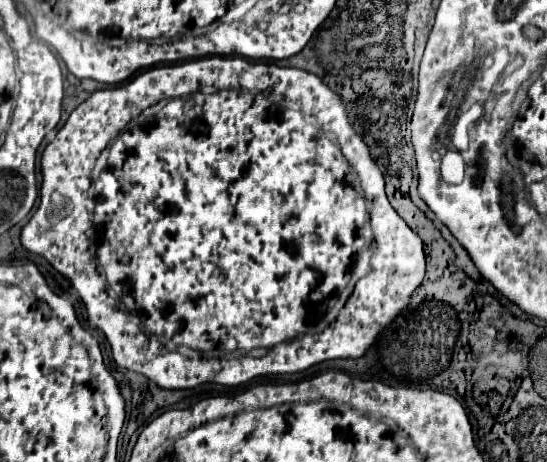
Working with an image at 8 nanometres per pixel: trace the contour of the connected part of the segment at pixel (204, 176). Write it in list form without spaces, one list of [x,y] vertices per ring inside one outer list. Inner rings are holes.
[[[213,55],[213,56],[211,56],[211,57],[209,57],[209,56],[206,56],[206,57],[201,57],[201,58],[198,58],[198,59],[193,59],[193,60],[188,60],[188,61],[185,61],[185,62],[179,62],[179,63],[177,63],[177,64],[161,64],[161,66],[155,66],[155,68],[149,68],[149,70],[145,70],[145,72],[141,72],[141,74],[137,74],[137,76],[135,76],[135,78],[131,78],[131,80],[129,80],[129,82],[125,82],[125,84],[119,84],[119,86],[113,86],[113,88],[105,88],[105,90],[97,90],[97,92],[93,92],[93,94],[91,94],[91,98],[89,98],[89,100],[85,100],[85,102],[83,102],[83,104],[79,104],[79,106],[77,106],[77,108],[75,108],[75,110],[73,110],[73,112],[71,112],[71,116],[69,116],[69,118],[67,118],[67,122],[65,122],[65,126],[63,126],[63,128],[61,128],[61,130],[59,130],[59,132],[57,132],[57,136],[55,136],[55,140],[53,140],[53,142],[51,142],[51,144],[47,144],[47,148],[45,148],[45,152],[43,152],[43,158],[41,158],[41,170],[43,170],[43,184],[41,184],[41,204],[39,204],[39,208],[37,208],[37,212],[35,212],[35,214],[33,214],[33,218],[31,218],[31,220],[29,220],[29,222],[27,222],[27,226],[25,226],[25,228],[23,228],[23,232],[21,232],[21,244],[23,244],[23,246],[25,246],[25,248],[27,248],[27,250],[29,250],[29,252],[33,252],[33,254],[39,254],[39,256],[43,256],[43,258],[45,258],[45,260],[47,260],[47,262],[49,262],[49,264],[51,264],[51,266],[53,266],[53,268],[55,268],[55,270],[57,270],[57,272],[61,272],[61,274],[63,274],[63,276],[65,276],[65,278],[69,278],[69,280],[71,280],[71,284],[73,284],[73,288],[75,288],[75,290],[77,290],[77,292],[79,292],[79,296],[81,296],[81,300],[83,300],[83,302],[85,302],[85,306],[87,306],[87,316],[89,316],[89,322],[91,322],[91,324],[93,324],[93,326],[97,326],[97,328],[101,328],[101,330],[103,330],[103,332],[105,332],[105,336],[107,336],[107,340],[109,340],[109,344],[111,344],[111,350],[113,350],[113,360],[115,360],[115,362],[117,362],[117,366],[121,366],[121,368],[127,368],[127,370],[133,370],[133,372],[139,372],[139,374],[143,374],[143,376],[147,376],[147,378],[149,378],[149,380],[153,380],[153,382],[157,382],[157,384],[159,384],[159,386],[161,386],[161,388],[195,388],[195,386],[199,386],[199,384],[203,384],[203,382],[217,382],[217,384],[223,384],[223,386],[237,386],[237,384],[245,384],[245,382],[249,382],[249,380],[251,380],[251,379],[253,379],[253,378],[257,378],[257,376],[269,376],[269,374],[295,374],[295,372],[303,372],[303,370],[305,370],[305,368],[309,368],[309,366],[313,366],[313,364],[319,364],[319,362],[323,362],[323,360],[333,360],[333,358],[359,358],[359,356],[363,356],[363,354],[365,354],[365,352],[367,352],[367,348],[369,348],[369,346],[371,346],[371,344],[373,344],[373,342],[375,342],[375,338],[377,338],[377,336],[379,336],[379,334],[381,334],[381,332],[383,332],[383,330],[385,330],[385,326],[389,326],[389,324],[391,324],[391,320],[395,320],[395,316],[397,316],[397,312],[401,312],[401,310],[403,310],[403,308],[407,308],[407,306],[409,306],[409,298],[411,298],[411,294],[413,294],[413,290],[415,290],[415,288],[417,288],[417,286],[419,286],[419,284],[421,284],[421,282],[423,282],[423,276],[425,276],[425,254],[423,254],[423,242],[422,242],[422,240],[421,240],[421,238],[419,238],[419,236],[417,236],[417,234],[415,234],[415,232],[413,232],[413,230],[411,230],[411,228],[409,228],[409,226],[407,226],[407,224],[406,224],[406,222],[405,222],[405,220],[403,220],[403,218],[401,218],[401,216],[399,216],[399,214],[397,214],[397,212],[395,212],[395,210],[393,210],[393,208],[391,208],[391,204],[389,204],[389,200],[387,200],[387,196],[385,196],[385,190],[383,190],[383,184],[385,184],[385,182],[383,182],[383,174],[381,174],[381,170],[379,170],[379,168],[377,168],[377,164],[375,164],[375,162],[373,162],[373,158],[371,158],[371,154],[369,154],[369,148],[367,148],[367,146],[365,146],[365,142],[363,142],[363,140],[361,140],[361,138],[359,138],[359,136],[357,136],[357,134],[355,134],[355,130],[353,130],[353,128],[351,128],[351,126],[349,126],[349,122],[347,122],[347,114],[345,114],[345,108],[343,108],[343,106],[341,106],[341,100],[339,100],[339,96],[335,96],[335,94],[333,94],[333,92],[331,92],[331,90],[329,90],[329,88],[327,88],[327,86],[323,86],[323,82],[321,82],[321,80],[319,80],[319,78],[317,78],[317,76],[313,76],[313,74],[309,74],[309,72],[305,72],[305,70],[299,70],[299,68],[279,68],[279,66],[277,66],[277,65],[275,65],[275,64],[261,64],[261,62],[249,62],[249,60],[243,60],[243,57],[240,57],[240,56],[236,56],[236,57],[235,57],[235,58],[234,58],[234,57],[233,57],[233,56],[228,56],[228,57],[226,57],[226,56],[217,56],[217,55]],[[161,100],[169,100],[169,102],[167,102],[167,104],[165,104],[165,106],[163,106],[163,108],[161,108],[161,110],[159,110],[159,112],[157,112],[157,114],[155,114],[155,116],[153,116],[153,118],[149,118],[149,120],[147,120],[147,122],[145,122],[145,124],[137,124],[137,122],[135,122],[135,120],[137,120],[137,118],[139,118],[139,116],[141,116],[141,114],[143,114],[143,112],[145,112],[145,110],[147,110],[147,108],[149,108],[149,106],[155,106],[155,104],[157,104],[157,102],[161,102]],[[111,140],[113,140],[113,144],[111,144],[111,154],[109,154],[109,168],[107,168],[107,170],[105,170],[105,172],[103,172],[103,174],[101,174],[101,176],[99,176],[99,180],[97,180],[97,186],[95,186],[95,188],[93,188],[93,190],[95,190],[95,194],[97,194],[97,192],[99,192],[99,194],[97,194],[97,196],[93,196],[93,198],[91,198],[91,194],[89,194],[89,188],[91,188],[91,172],[93,172],[93,166],[95,166],[95,162],[97,162],[97,158],[99,158],[99,154],[101,154],[101,152],[103,152],[103,150],[105,150],[105,142],[111,142]],[[349,174],[353,174],[353,176],[357,176],[357,182],[359,182],[359,188],[361,188],[361,190],[363,190],[363,196],[361,196],[361,194],[357,194],[357,192],[355,192],[355,188],[353,188],[353,186],[357,186],[357,184],[347,184],[347,178],[345,178],[345,176],[349,176]],[[365,222],[369,222],[369,224],[371,224],[371,230],[373,230],[373,256],[371,256],[371,270],[369,270],[369,274],[367,274],[367,276],[363,276],[363,278],[361,278],[361,280],[359,280],[359,282],[357,282],[357,286],[355,286],[355,288],[353,288],[353,292],[351,292],[351,296],[349,296],[349,298],[347,298],[347,302],[345,302],[345,306],[343,306],[343,308],[341,308],[341,312],[339,312],[339,316],[337,316],[337,318],[335,318],[335,322],[331,322],[331,324],[329,324],[329,326],[327,326],[327,328],[325,328],[325,330],[321,330],[321,332],[317,332],[317,334],[307,334],[307,336],[305,336],[305,332],[307,332],[307,322],[305,322],[305,318],[307,318],[307,304],[325,304],[325,302],[329,302],[329,300],[331,300],[331,294],[333,294],[333,292],[335,292],[335,290],[339,290],[339,288],[345,288],[345,286],[347,286],[347,282],[349,282],[349,264],[351,264],[351,256],[353,256],[353,248],[355,248],[355,236],[359,236],[359,230],[361,230],[361,228],[363,228],[363,224],[365,224]],[[163,338],[167,338],[167,340],[169,340],[169,342],[171,342],[171,344],[175,344],[175,346],[187,346],[187,348],[193,348],[193,350],[197,350],[197,352],[191,352],[191,354],[189,354],[189,356],[185,356],[185,352],[175,352],[175,350],[171,350],[171,348],[169,348],[169,346],[167,346],[167,344],[165,344],[165,340],[163,340]],[[295,340],[297,340],[297,342],[299,342],[299,340],[307,340],[307,344],[303,344],[303,346],[305,346],[305,350],[307,350],[307,352],[303,352],[303,350],[301,350],[301,346],[297,346],[297,344],[295,344]],[[253,346],[261,346],[261,348],[265,348],[265,350],[269,350],[269,352],[267,352],[267,354],[265,354],[265,356],[263,356],[263,358],[253,358],[253,356],[243,356],[243,358],[223,358],[223,356],[215,356],[215,354],[213,354],[213,356],[211,356],[211,352],[213,352],[213,350],[225,350],[225,352],[233,352],[233,350],[235,350],[235,348],[243,348],[243,350],[245,350],[245,352],[249,352],[249,350],[251,350],[251,348],[253,348]]]

